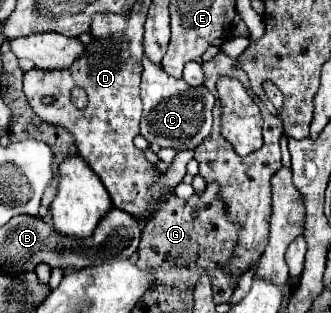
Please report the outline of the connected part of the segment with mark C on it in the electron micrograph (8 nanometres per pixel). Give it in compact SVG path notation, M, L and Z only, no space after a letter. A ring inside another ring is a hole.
M148 56L142 58L142 84L140 94L144 102L144 114L140 122L140 134L152 144L160 144L162 148L196 148L212 128L212 108L216 104L216 96L206 86L188 86L184 80L176 80L168 76L162 66L154 64Z

